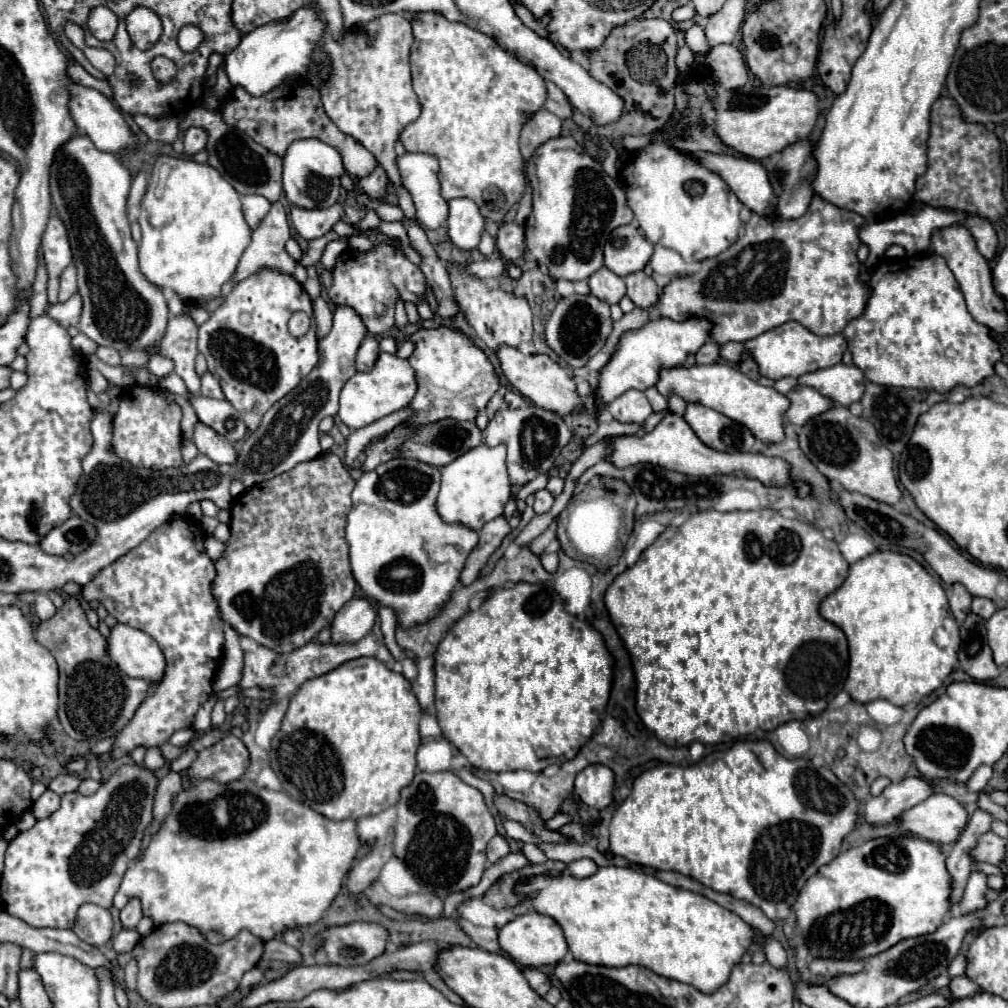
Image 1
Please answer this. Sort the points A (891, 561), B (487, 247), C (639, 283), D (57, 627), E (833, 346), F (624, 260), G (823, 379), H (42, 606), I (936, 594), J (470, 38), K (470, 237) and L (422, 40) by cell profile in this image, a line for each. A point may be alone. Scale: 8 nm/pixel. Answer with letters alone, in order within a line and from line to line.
A I
B
C
D
E
F
G
H
J L
K

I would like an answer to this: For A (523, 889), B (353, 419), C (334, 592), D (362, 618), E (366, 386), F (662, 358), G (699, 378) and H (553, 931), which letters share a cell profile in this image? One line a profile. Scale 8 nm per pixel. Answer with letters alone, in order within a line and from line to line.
A
B E
C
D
F
G
H

